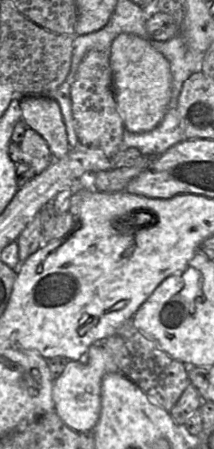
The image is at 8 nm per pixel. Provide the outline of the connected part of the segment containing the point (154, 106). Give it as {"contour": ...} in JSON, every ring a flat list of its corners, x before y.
{"contour":[[121,33,110,47,110,67,116,104,125,129,139,134,156,128,164,118,171,97,172,76,167,59,147,40]]}

